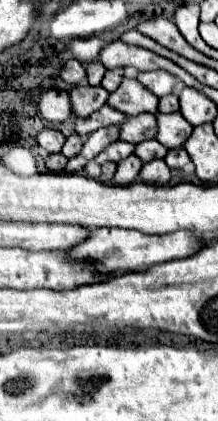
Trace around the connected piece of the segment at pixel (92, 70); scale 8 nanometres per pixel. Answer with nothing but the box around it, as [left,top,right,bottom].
[87,61,105,87]

